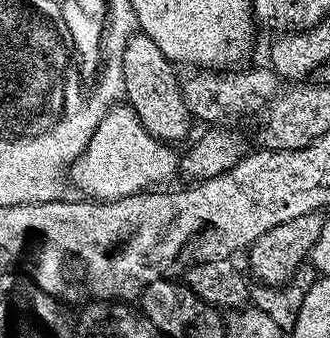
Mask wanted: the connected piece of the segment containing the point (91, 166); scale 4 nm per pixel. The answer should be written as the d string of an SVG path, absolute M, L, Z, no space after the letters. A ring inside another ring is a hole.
M114 105L103 115L98 122L98 128L90 135L86 150L82 152L79 159L74 160L68 168L69 180L83 191L83 196L94 201L105 201L107 199L123 199L129 195L137 195L153 188L155 185L162 185L165 179L179 174L179 156L174 155L175 148L171 144L162 142L161 139L154 139L142 127L142 122L136 117L136 113L129 105Z

